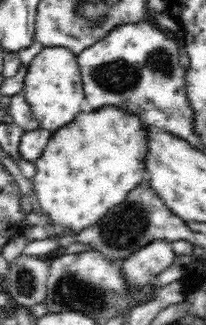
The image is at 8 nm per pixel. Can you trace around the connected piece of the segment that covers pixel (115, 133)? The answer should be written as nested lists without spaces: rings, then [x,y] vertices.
[[[105,107],[102,111],[86,108],[68,127],[52,133],[42,154],[34,161],[36,172],[31,180],[34,195],[39,200],[38,206],[42,214],[48,216],[50,224],[56,226],[56,232],[62,230],[70,236],[76,236],[92,228],[147,179],[144,164],[147,151],[145,130],[146,127],[140,123],[140,119],[120,109]]]

